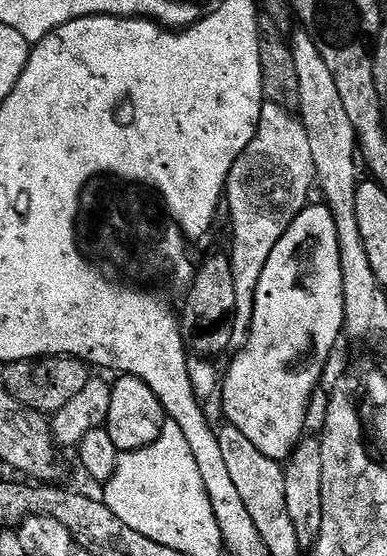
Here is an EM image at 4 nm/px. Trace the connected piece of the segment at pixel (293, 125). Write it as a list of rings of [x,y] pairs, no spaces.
[[[265,101],[256,125],[254,140],[238,156],[234,168],[230,168],[226,187],[226,208],[232,217],[232,252],[236,312],[232,315],[230,347],[241,350],[246,344],[254,296],[258,292],[258,280],[262,280],[262,268],[274,252],[274,244],[282,240],[286,228],[309,205],[308,193],[314,190],[316,169],[314,155],[310,153],[310,140],[306,140],[306,128],[287,105],[279,106]]]

